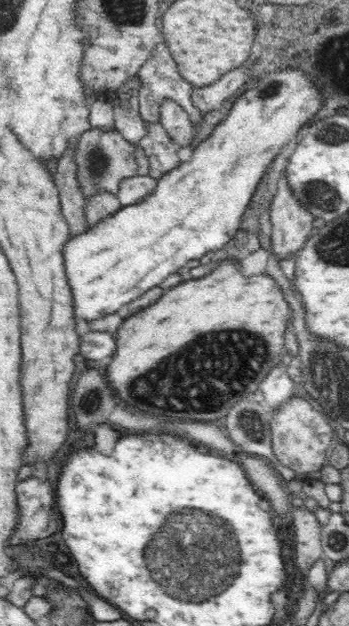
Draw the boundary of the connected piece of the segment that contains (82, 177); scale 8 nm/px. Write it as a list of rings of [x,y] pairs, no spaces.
[[[89,128],[77,140],[76,178],[84,197],[94,196],[102,190],[107,194],[118,195],[120,182],[137,173],[137,164],[133,163],[133,157],[131,157],[135,147],[116,128],[112,130]]]

